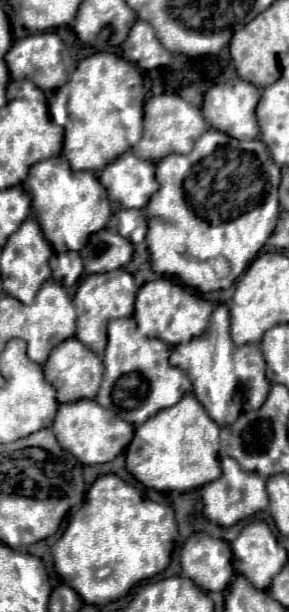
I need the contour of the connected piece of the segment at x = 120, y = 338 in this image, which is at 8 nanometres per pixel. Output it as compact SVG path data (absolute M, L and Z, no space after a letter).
M132 317L112 319L108 323L108 347L104 353L106 371L96 401L124 421L142 425L160 409L176 405L186 391L192 389L192 381L182 369L170 365L170 347L164 345L164 341L140 337L136 331L136 321Z

